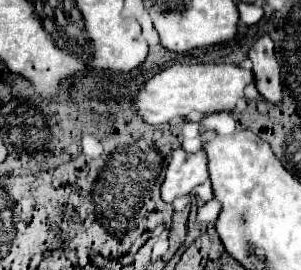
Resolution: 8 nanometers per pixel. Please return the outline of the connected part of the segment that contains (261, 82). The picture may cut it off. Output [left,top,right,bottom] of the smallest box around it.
[249,34,281,104]

